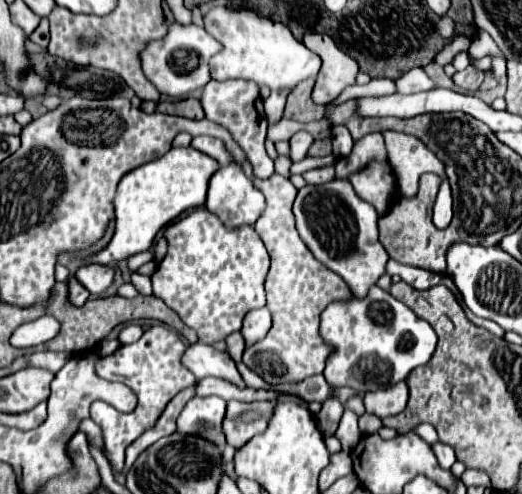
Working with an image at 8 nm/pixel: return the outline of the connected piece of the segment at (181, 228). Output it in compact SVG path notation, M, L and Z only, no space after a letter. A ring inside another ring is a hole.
M207 206L193 208L185 218L167 226L169 248L151 276L153 294L161 298L181 320L195 328L199 342L213 344L241 330L243 318L253 308L265 306L265 274L269 254L253 226L227 228Z

